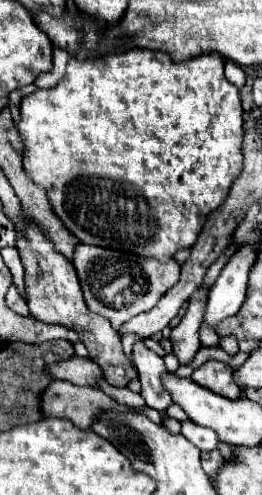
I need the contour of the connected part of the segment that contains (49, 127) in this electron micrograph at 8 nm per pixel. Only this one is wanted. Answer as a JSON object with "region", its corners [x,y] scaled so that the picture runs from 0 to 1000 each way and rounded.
{"region":[[[504,97],[489,105],[427,109],[366,121],[275,117],[260,125],[244,158],[206,178],[137,182],[92,194],[76,206],[69,271],[92,291],[92,323],[84,323],[92,347],[99,356],[115,356],[122,368],[137,368],[183,388],[183,408],[206,432],[305,489],[450,501],[534,517],[580,517],[580,521],[603,521],[611,529],[641,529],[679,505],[725,501],[748,489],[786,436],[855,408],[885,376],[885,364],[901,364],[901,356],[916,352],[916,339],[924,339],[916,295],[931,273],[927,230],[908,178],[855,158],[855,117],[817,105],[763,109],[702,125],[656,125],[649,113],[626,105],[580,105],[542,97]]]}

